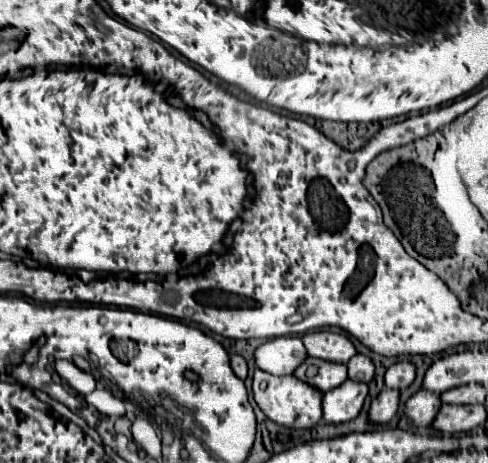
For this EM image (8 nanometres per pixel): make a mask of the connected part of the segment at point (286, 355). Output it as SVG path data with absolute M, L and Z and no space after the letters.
M280 336L264 342L254 352L254 356L258 368L276 376L284 376L292 374L294 368L302 364L302 360L306 358L306 348L300 336Z

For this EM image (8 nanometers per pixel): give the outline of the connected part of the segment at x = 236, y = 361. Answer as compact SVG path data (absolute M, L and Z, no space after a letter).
M232 354L230 356L230 366L232 366L232 370L234 370L234 374L238 376L238 378L246 378L246 374L248 374L248 364L246 364L246 360L240 356L240 354Z

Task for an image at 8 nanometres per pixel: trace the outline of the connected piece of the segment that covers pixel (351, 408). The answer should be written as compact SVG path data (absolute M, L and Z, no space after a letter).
M348 378L338 388L324 394L324 398L322 398L324 420L330 424L340 424L340 422L348 422L348 420L356 418L358 412L362 410L366 394L368 394L366 382Z

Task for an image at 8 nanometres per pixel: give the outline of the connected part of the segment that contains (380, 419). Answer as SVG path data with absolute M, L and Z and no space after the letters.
M384 388L370 406L370 420L378 424L386 424L392 420L392 416L398 410L398 400L400 400L400 390L398 388Z

